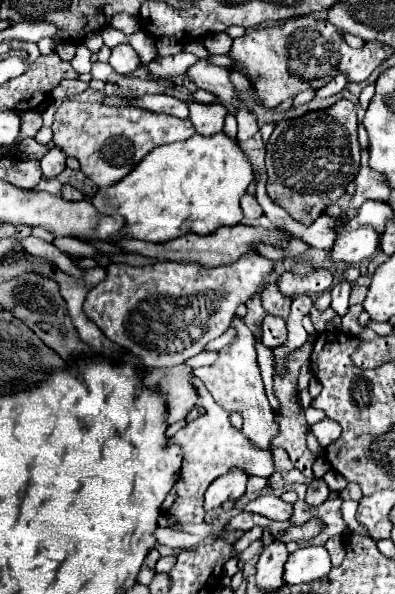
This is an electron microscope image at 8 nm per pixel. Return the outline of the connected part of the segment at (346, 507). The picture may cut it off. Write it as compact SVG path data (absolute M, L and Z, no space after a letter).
M345 500L342 504L342 516L344 518L344 521L347 523L348 527L353 530L354 532L367 535L369 536L369 533L367 529L360 525L356 520L356 511L358 507L358 502L353 500Z

